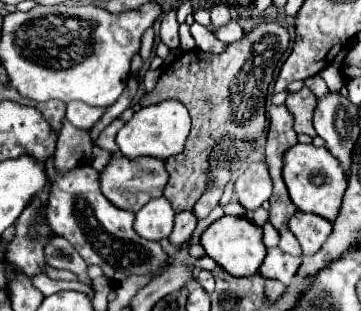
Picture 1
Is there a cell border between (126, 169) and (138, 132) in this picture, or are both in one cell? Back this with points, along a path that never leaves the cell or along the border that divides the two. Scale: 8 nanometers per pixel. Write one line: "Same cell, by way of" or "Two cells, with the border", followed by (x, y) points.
Two cells, with the border (120, 154), (127, 156), (129, 159), (136, 159), (140, 156), (153, 156), (157, 159), (162, 159), (165, 161)

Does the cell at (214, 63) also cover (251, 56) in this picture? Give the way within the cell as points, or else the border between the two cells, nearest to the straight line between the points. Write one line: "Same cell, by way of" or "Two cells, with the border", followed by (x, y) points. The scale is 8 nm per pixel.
Same cell, by way of (232, 56)

